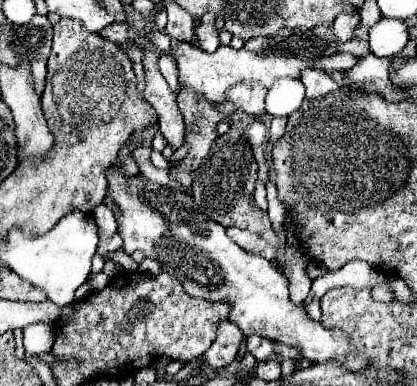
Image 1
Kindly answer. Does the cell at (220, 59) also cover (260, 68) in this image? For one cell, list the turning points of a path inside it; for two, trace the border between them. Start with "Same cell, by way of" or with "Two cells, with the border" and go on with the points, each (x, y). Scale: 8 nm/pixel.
Same cell, by way of (240, 63)

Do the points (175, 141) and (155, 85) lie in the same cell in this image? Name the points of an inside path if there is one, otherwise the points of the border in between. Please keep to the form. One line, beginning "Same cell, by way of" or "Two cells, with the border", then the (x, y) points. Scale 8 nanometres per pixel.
Same cell, by way of (166, 97)

